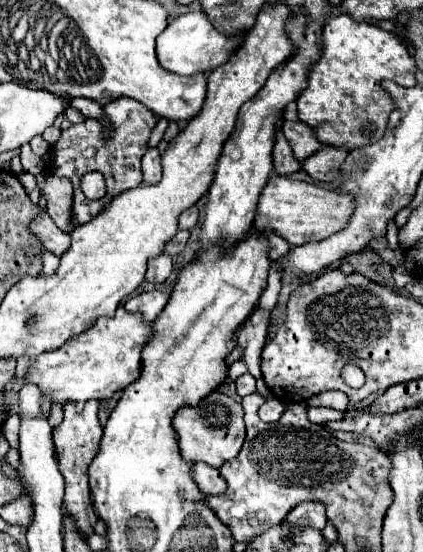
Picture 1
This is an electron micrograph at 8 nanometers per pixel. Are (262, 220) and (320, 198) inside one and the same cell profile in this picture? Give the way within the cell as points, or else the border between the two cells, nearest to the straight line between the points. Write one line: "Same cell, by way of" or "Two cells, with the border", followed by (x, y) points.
Same cell, by way of (292, 211)

